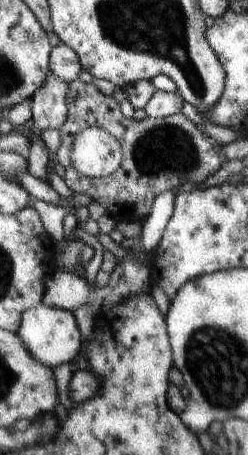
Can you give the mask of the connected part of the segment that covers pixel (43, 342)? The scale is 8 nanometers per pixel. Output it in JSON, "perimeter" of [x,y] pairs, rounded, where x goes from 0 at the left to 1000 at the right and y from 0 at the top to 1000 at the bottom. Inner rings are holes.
{"perimeter":[[[177,668],[109,679],[93,688],[65,736],[93,752],[113,776],[149,796],[198,809],[222,809],[250,798],[290,798],[319,789],[315,776],[331,767],[331,741],[294,686]]]}

